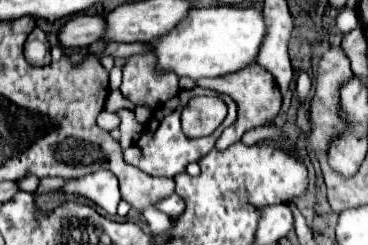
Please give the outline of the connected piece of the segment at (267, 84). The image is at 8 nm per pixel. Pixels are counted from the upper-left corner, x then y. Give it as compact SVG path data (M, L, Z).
M254 64L254 68L246 68L246 72L238 72L234 76L220 76L220 78L202 78L198 80L198 86L206 86L210 90L216 90L216 92L222 92L226 96L230 96L236 106L238 106L238 118L236 122L226 128L222 132L222 136L218 138L218 148L220 150L226 150L228 146L232 146L234 142L238 142L242 138L242 134L246 130L252 130L252 128L258 128L258 126L266 126L272 122L272 118L276 118L276 114L280 112L280 104L282 104L282 94L272 78L272 74L263 68L259 64Z

